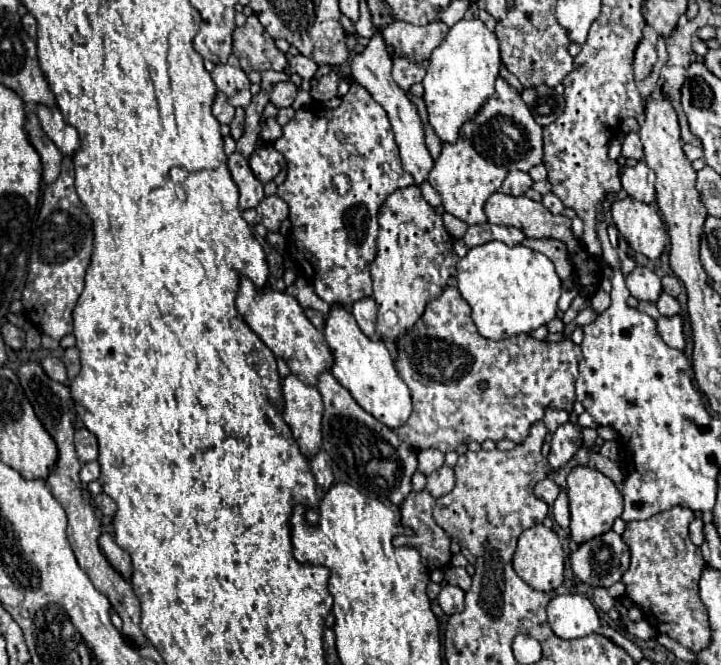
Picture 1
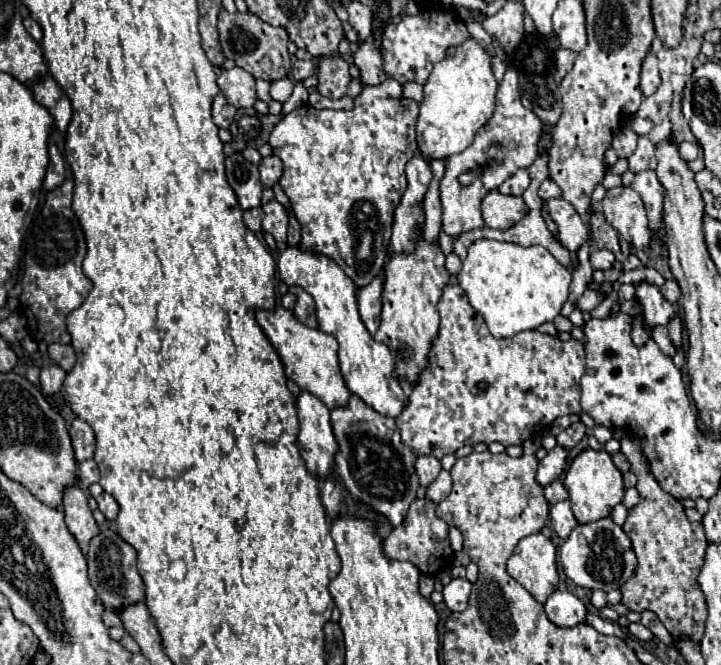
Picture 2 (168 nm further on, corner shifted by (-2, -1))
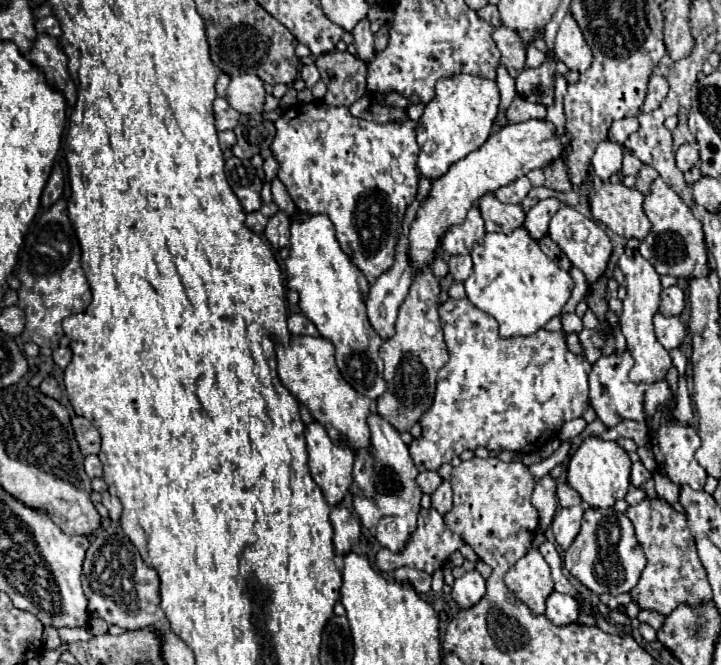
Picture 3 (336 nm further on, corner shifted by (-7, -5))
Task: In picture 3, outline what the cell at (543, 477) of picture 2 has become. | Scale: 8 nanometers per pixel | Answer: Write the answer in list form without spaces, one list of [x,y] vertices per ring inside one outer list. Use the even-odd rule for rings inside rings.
[[[546,474],[536,482],[534,494],[532,494],[532,504],[540,512],[538,530],[544,532],[550,526],[554,510],[556,510],[556,478],[552,478],[552,474]]]

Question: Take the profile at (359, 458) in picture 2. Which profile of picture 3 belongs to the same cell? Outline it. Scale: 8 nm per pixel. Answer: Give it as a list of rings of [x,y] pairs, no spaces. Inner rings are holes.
[[[370,412],[368,428],[372,432],[370,446],[356,450],[356,462],[352,472],[352,498],[354,510],[372,536],[388,550],[400,552],[408,536],[416,530],[416,516],[420,510],[420,486],[416,484],[418,470],[408,454],[408,446],[400,438],[400,432],[384,420],[380,414]]]

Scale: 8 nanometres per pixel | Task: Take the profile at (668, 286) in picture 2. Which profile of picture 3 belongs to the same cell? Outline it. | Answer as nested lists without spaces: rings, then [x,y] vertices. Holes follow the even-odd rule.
[[[670,286],[670,288],[664,288],[664,290],[662,290],[660,312],[662,312],[664,316],[678,316],[678,314],[684,310],[684,304],[686,304],[686,298],[684,298],[682,288]]]

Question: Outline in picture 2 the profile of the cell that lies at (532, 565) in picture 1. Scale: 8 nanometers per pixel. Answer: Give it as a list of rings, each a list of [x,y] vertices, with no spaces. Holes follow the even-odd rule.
[[[541,532],[523,538],[507,562],[507,574],[543,604],[559,584],[551,540]]]

